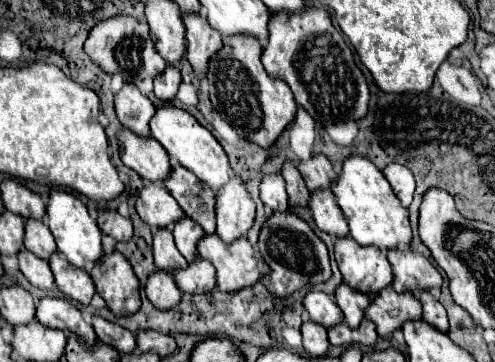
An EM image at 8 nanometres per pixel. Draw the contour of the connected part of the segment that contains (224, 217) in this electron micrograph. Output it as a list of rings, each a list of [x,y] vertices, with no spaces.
[[[233,174],[229,184],[215,192],[217,236],[233,242],[237,236],[247,236],[255,218],[255,204],[245,188],[245,182]]]

